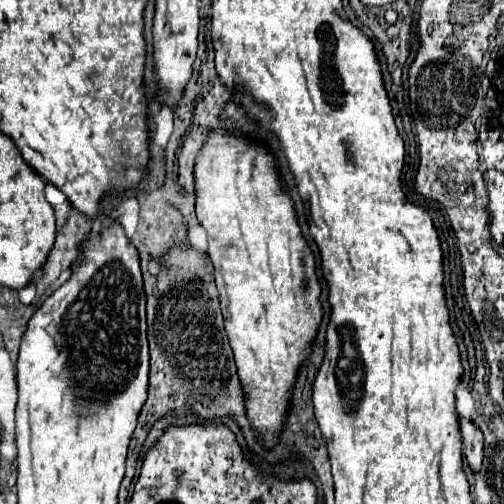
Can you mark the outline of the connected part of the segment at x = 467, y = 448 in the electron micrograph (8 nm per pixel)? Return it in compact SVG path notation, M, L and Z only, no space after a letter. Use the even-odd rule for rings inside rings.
M458 417L460 423L460 435L462 435L462 443L464 443L464 457L468 461L468 465L478 471L482 465L482 449L484 449L484 439L482 439L482 431L476 423L472 423L466 417Z

